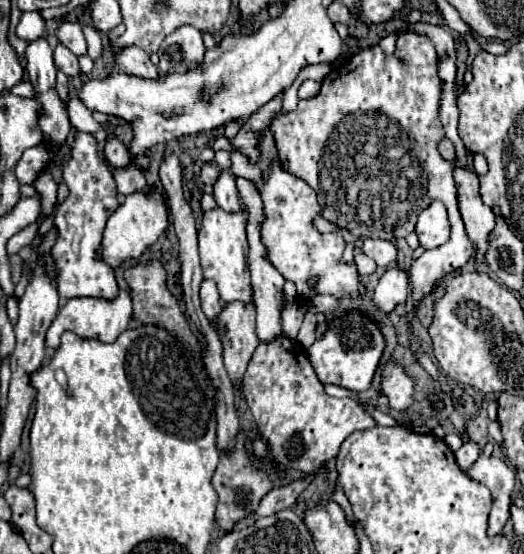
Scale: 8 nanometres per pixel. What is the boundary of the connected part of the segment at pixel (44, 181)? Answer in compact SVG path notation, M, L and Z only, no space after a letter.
M45 171L45 173L41 173L41 175L37 177L35 189L37 189L37 193L41 193L41 197L43 197L43 203L41 203L43 215L51 213L53 203L55 203L55 197L57 197L57 183L53 181L53 177L51 177L49 171Z

